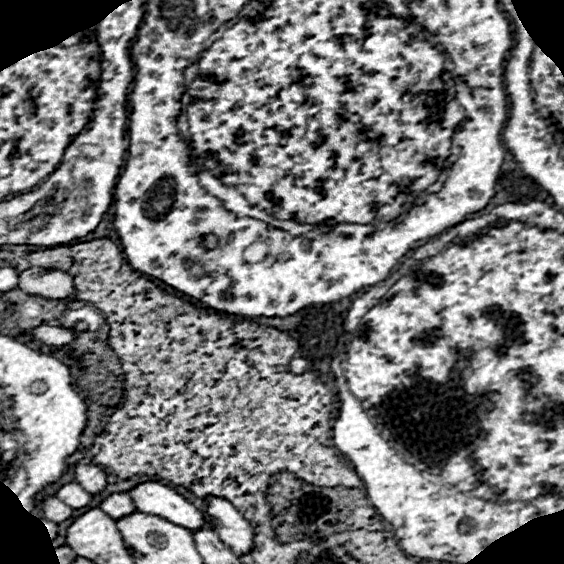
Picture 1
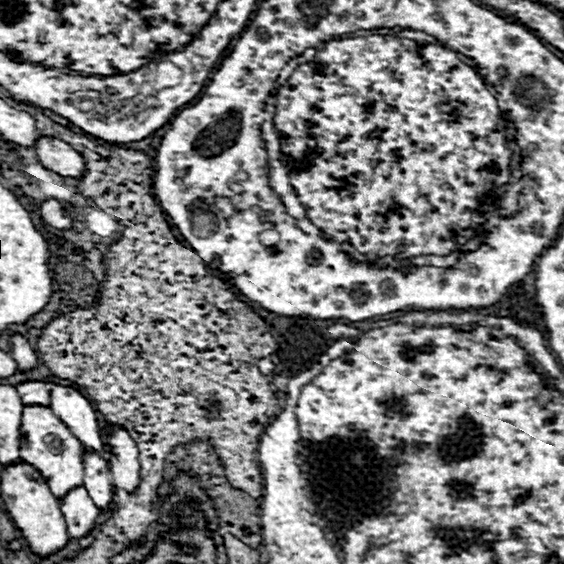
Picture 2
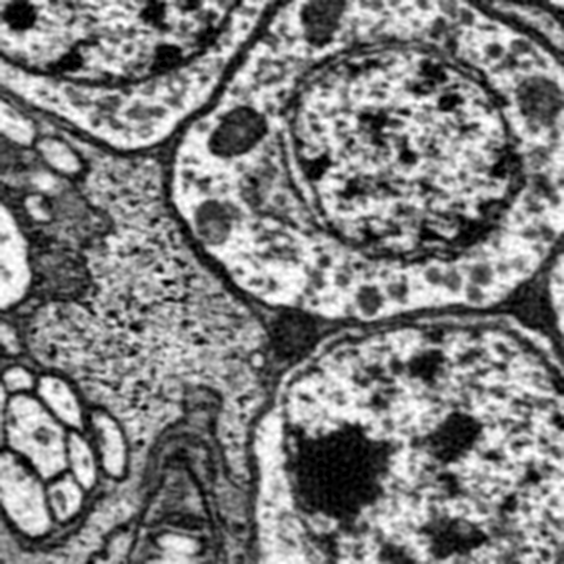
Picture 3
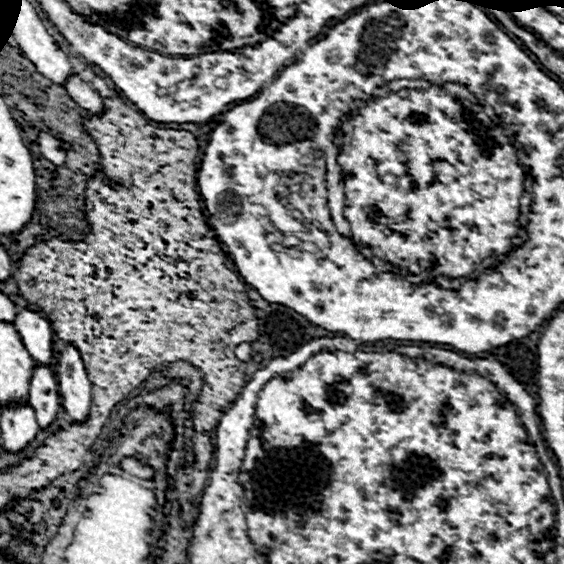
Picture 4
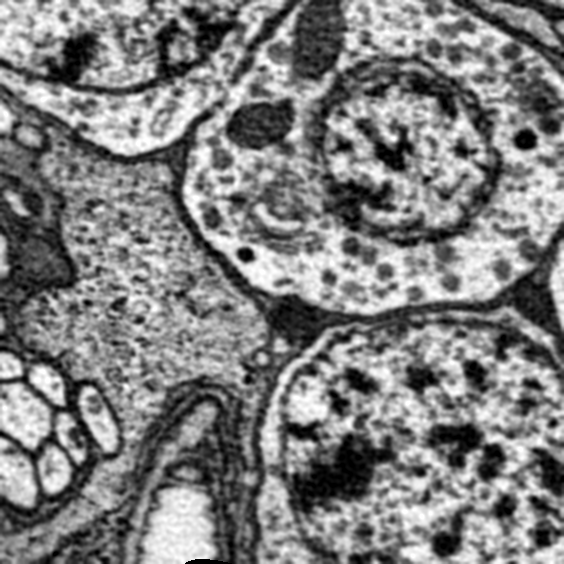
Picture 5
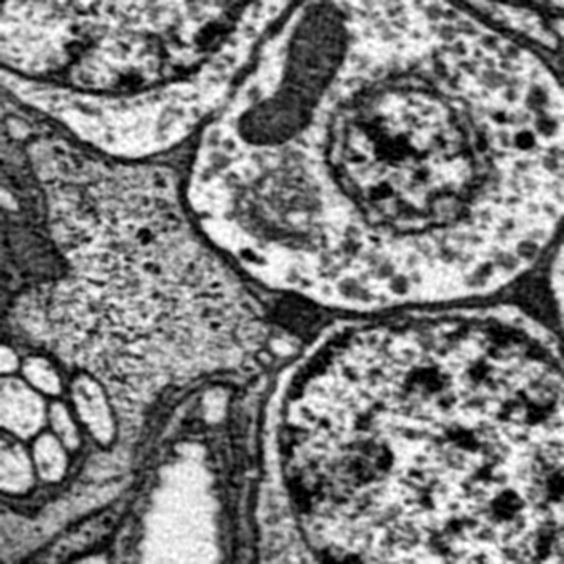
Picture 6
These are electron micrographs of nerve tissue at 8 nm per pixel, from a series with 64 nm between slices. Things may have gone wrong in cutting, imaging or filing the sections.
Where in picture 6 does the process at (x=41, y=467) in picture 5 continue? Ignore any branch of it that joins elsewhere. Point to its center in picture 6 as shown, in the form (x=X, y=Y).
(x=51, y=460)

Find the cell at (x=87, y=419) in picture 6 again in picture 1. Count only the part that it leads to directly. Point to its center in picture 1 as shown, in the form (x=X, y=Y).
(x=233, y=529)

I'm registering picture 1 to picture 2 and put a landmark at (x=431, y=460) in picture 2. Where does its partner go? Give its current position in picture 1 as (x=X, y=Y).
(x=489, y=364)

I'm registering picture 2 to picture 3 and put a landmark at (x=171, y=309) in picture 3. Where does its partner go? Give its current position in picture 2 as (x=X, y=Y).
(x=180, y=314)

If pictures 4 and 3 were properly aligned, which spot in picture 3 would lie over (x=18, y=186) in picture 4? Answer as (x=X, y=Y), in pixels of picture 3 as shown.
(x=3, y=250)

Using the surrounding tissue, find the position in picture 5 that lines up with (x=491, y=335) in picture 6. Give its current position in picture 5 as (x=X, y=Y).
(x=491, y=335)

